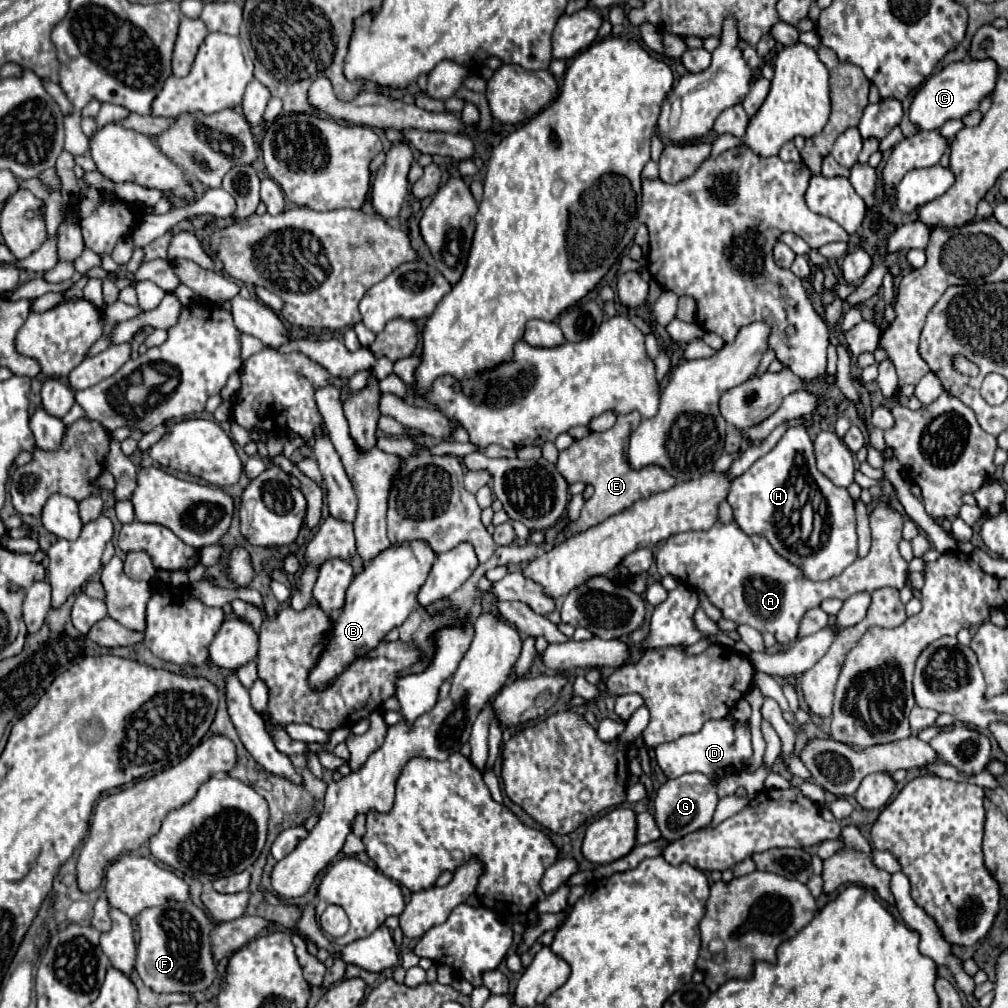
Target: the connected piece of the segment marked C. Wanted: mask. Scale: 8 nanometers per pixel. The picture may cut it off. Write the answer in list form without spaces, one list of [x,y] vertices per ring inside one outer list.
[[[991,59],[983,61],[957,61],[945,65],[941,71],[931,75],[913,95],[909,107],[909,119],[919,129],[939,129],[949,119],[963,119],[971,109],[979,109],[985,95],[993,93],[997,65]]]

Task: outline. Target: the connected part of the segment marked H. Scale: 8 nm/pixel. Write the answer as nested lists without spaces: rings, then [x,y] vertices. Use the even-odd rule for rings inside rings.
[[[791,427],[781,441],[761,459],[757,459],[749,471],[735,477],[727,495],[733,507],[735,523],[747,535],[765,537],[771,547],[789,563],[799,567],[811,581],[827,581],[857,559],[857,523],[855,507],[849,491],[837,487],[815,465],[813,441],[805,427]],[[813,497],[813,533],[805,541],[801,539],[801,509]]]

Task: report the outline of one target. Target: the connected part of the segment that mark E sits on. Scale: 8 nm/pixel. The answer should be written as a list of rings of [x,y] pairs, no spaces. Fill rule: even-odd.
[[[637,411],[619,415],[617,423],[609,431],[605,431],[605,433],[589,433],[587,437],[575,441],[577,445],[573,443],[569,449],[559,453],[559,461],[557,461],[559,473],[567,481],[583,481],[587,485],[593,485],[595,487],[595,495],[591,499],[587,499],[587,503],[583,505],[581,515],[579,515],[577,521],[569,523],[563,531],[559,531],[553,541],[545,541],[541,545],[543,551],[551,551],[553,543],[563,543],[563,541],[569,539],[569,535],[583,533],[589,527],[595,527],[597,523],[603,523],[607,517],[611,517],[615,513],[621,513],[623,509],[631,507],[639,499],[647,499],[649,495],[667,491],[667,489],[671,489],[675,485],[675,479],[665,469],[659,469],[657,465],[643,467],[641,471],[633,471],[627,465],[625,449],[627,449],[631,431],[633,431],[635,425],[639,425],[639,421],[641,421],[641,417],[639,417]],[[579,443],[603,443],[603,445],[579,445]]]

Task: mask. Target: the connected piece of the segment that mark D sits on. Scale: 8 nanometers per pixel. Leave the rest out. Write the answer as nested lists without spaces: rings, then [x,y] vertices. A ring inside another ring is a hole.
[[[729,717],[719,719],[719,721],[707,721],[699,733],[683,735],[677,741],[661,743],[655,747],[655,759],[667,779],[697,771],[697,773],[707,775],[713,783],[719,783],[727,775],[743,771],[751,757],[753,757],[753,747],[751,747],[749,725],[741,721],[733,721]]]

